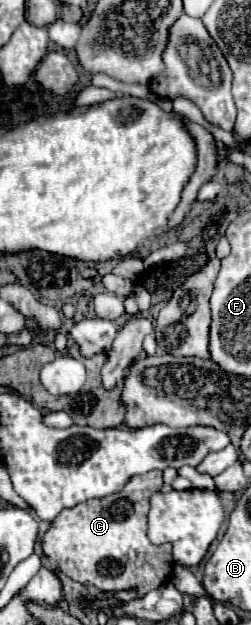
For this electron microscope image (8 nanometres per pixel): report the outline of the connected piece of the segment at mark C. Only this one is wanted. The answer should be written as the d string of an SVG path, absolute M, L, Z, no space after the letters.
M152 470L148 474L140 474L136 478L130 478L120 490L120 494L110 494L104 498L88 500L82 502L80 506L62 510L56 518L54 524L42 534L42 552L46 558L54 560L66 576L72 580L84 584L84 586L94 586L102 592L120 592L120 590L130 590L136 588L138 594L146 594L150 590L156 590L172 572L174 558L172 558L172 546L162 544L154 546L148 536L146 536L146 514L148 514L148 500L154 492L158 492L162 486L162 472Z

